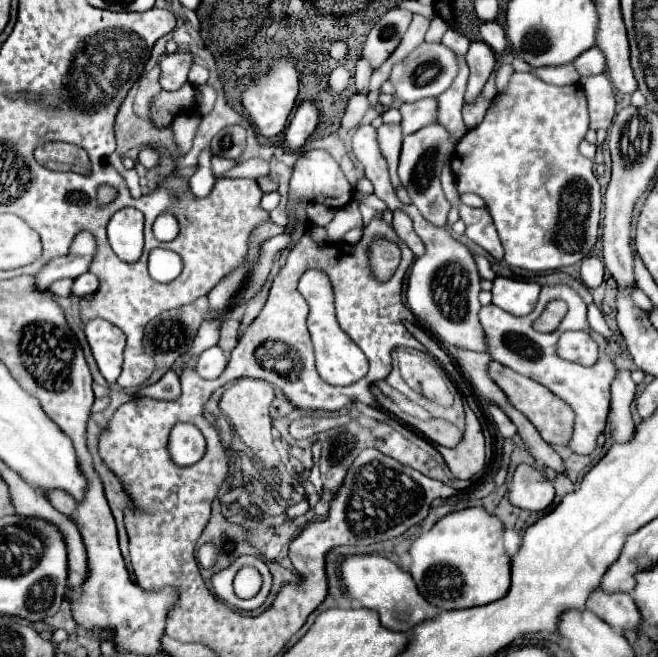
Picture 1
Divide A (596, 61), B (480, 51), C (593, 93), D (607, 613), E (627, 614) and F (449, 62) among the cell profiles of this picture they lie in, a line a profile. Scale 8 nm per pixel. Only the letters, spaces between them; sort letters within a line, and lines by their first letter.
A
B
C
D E
F

